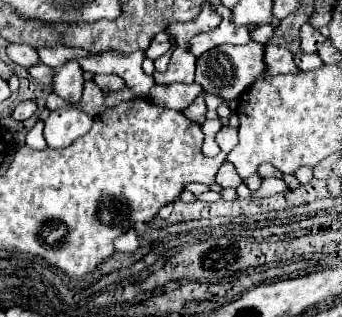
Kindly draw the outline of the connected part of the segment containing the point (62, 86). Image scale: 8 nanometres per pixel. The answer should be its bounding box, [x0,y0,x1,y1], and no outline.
[53,61,83,101]

